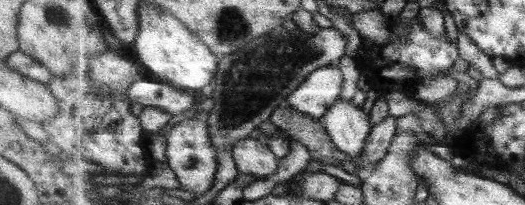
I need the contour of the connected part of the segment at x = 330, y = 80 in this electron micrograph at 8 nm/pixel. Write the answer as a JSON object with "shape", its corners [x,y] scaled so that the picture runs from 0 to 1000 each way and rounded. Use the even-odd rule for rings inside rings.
{"shape":[[[627,312],[596,346],[550,468],[543,512],[611,585],[648,483],[655,429],[655,356],[644,312]]]}

